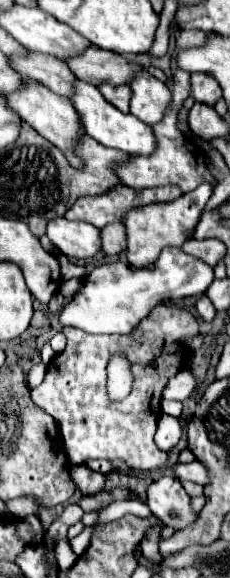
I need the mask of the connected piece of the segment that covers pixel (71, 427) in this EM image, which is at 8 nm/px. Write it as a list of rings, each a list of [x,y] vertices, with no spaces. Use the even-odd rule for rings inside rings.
[[[161,304],[141,322],[141,334],[137,338],[89,334],[77,328],[63,328],[63,334],[67,336],[67,348],[49,362],[45,380],[37,388],[31,388],[31,400],[55,418],[69,462],[85,464],[105,458],[125,460],[135,470],[161,468],[167,454],[153,442],[161,412],[161,390],[183,368],[187,350],[181,346],[181,340],[199,334],[197,320],[187,310]],[[115,354],[123,354],[131,362],[133,374],[129,396],[117,402],[107,394],[107,364]]]

